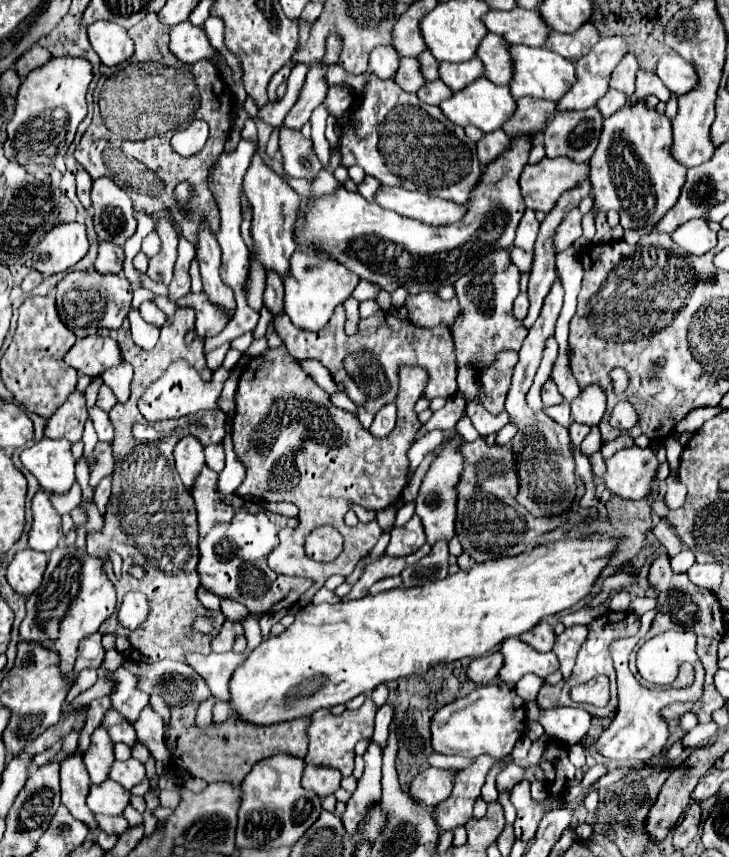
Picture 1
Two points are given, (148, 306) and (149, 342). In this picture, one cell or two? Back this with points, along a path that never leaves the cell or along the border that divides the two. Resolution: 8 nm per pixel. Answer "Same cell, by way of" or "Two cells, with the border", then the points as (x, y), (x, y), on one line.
Two cells, with the border (138, 310), (141, 317), (147, 323), (151, 323), (151, 325), (156, 325), (160, 329)

